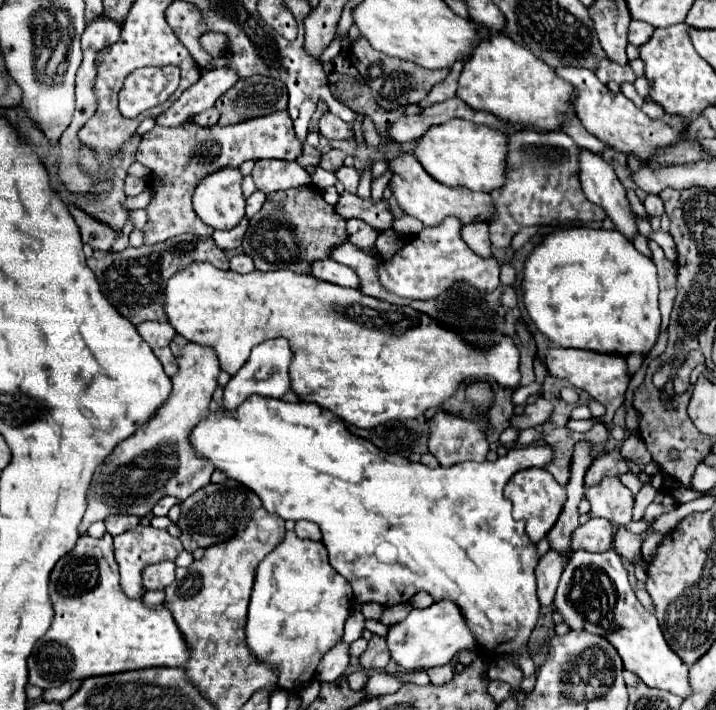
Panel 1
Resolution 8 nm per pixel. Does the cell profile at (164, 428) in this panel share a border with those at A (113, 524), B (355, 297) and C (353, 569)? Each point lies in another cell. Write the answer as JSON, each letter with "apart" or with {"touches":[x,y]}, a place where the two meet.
{"A":{"touches":[121,514]},"B":{"touches":[203,345]},"C":{"touches":[192,446]}}

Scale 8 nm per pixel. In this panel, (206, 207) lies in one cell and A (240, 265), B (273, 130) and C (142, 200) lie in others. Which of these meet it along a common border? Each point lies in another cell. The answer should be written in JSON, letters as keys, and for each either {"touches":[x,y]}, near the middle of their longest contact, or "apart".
{"A":"apart","B":{"touches":[194,190]},"C":"apart"}

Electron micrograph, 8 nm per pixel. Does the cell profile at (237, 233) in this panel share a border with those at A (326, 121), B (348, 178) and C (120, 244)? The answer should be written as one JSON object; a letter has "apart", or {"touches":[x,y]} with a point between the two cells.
{"A":"apart","B":"apart","C":"apart"}

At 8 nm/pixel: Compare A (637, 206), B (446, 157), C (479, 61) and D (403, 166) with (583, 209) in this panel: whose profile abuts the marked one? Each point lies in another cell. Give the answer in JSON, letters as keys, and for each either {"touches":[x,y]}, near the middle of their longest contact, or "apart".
{"A":"apart","B":{"touches":[505,167]},"C":{"touches":[541,130]},"D":{"touches":[492,207]}}

